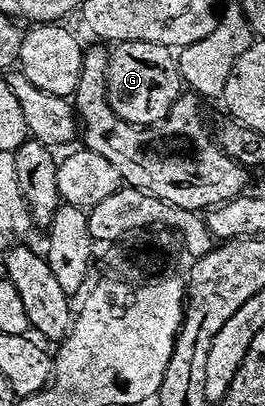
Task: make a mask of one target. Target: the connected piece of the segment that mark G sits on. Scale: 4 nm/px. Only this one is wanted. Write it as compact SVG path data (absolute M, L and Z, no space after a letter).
M135 40L115 43L110 48L107 56L107 100L117 117L142 127L159 123L173 109L180 94L179 60L172 48Z

